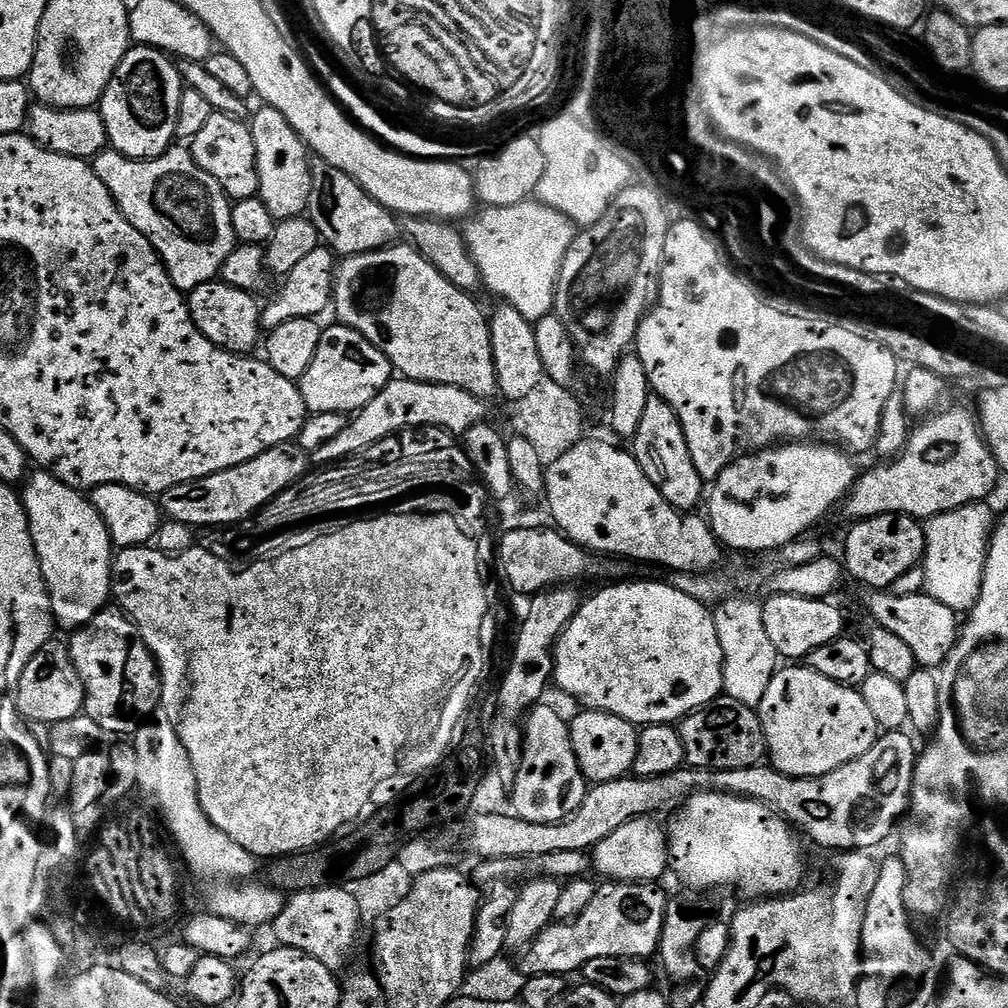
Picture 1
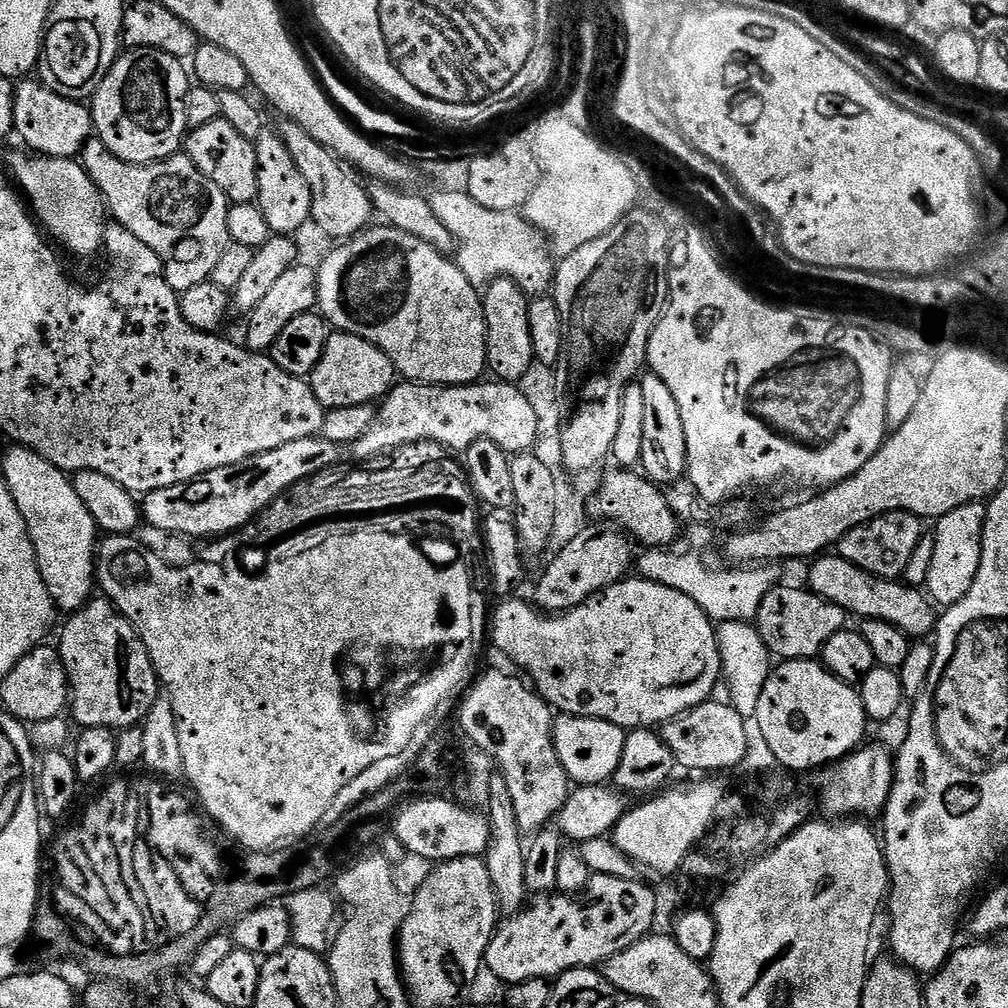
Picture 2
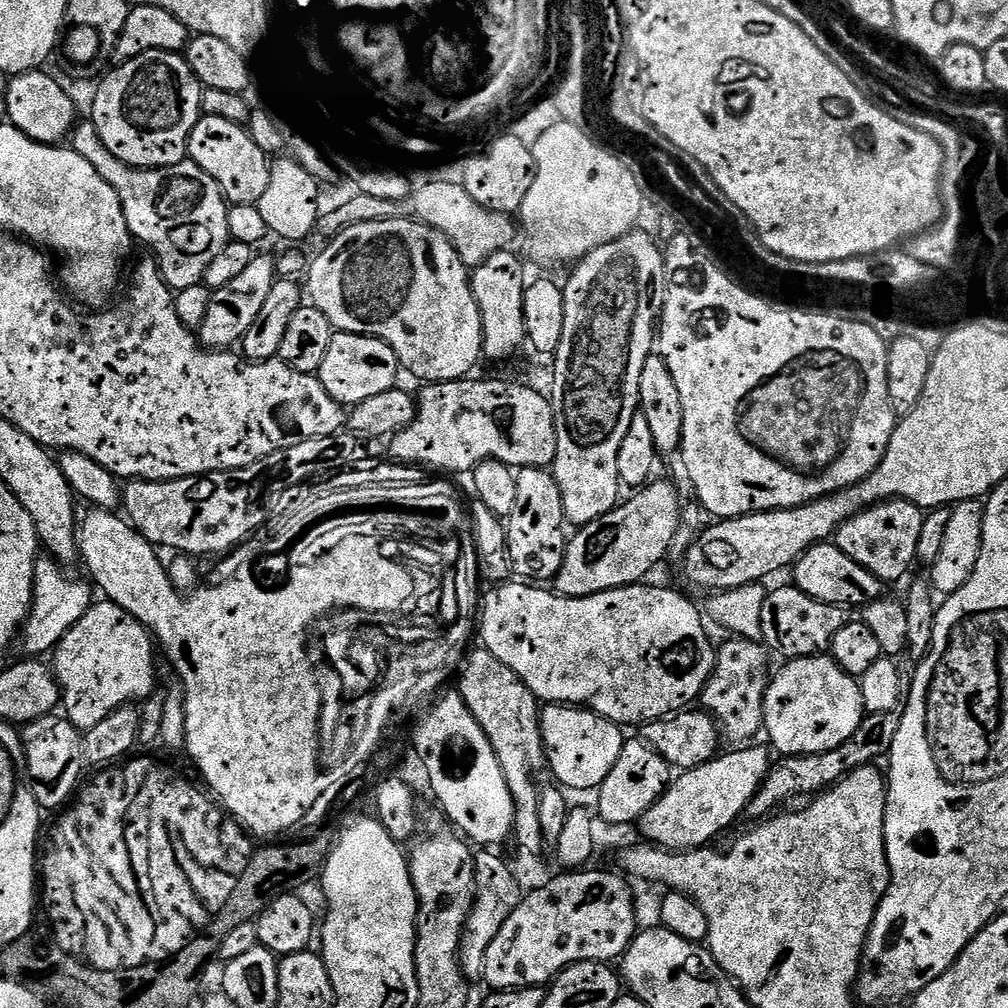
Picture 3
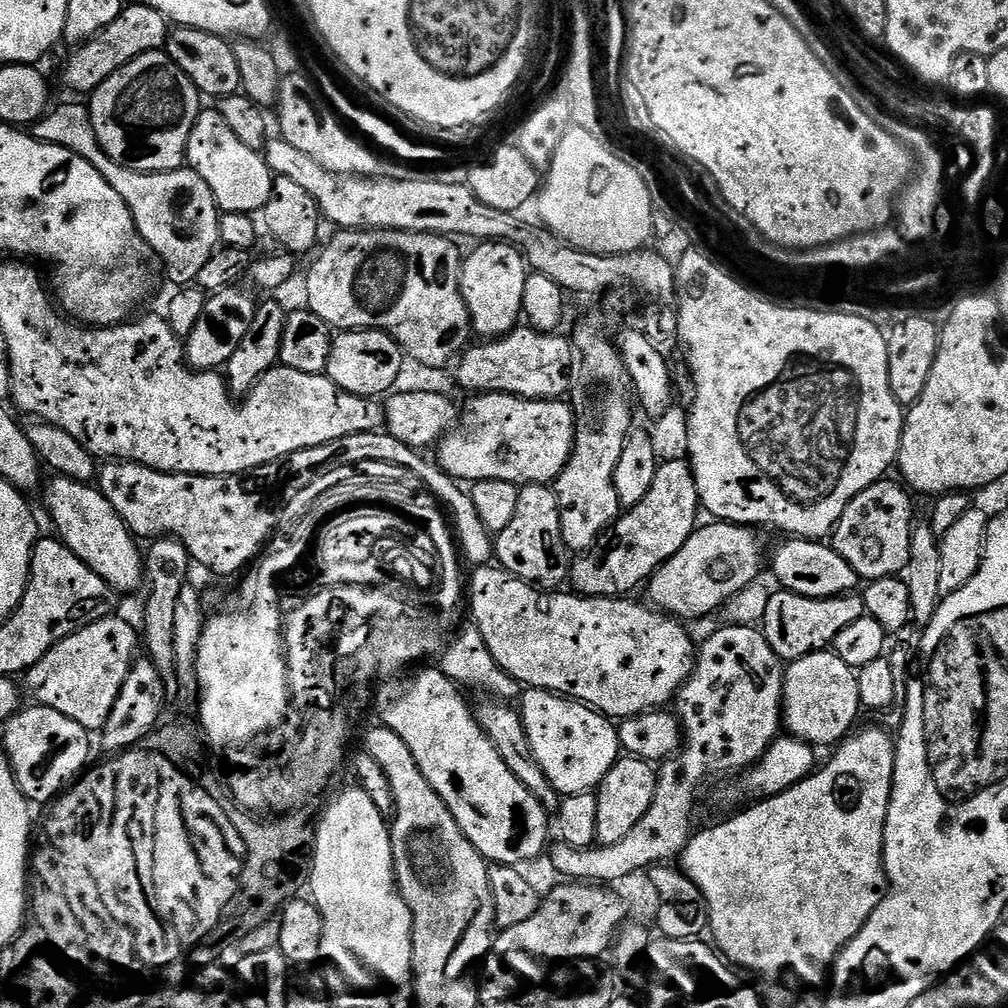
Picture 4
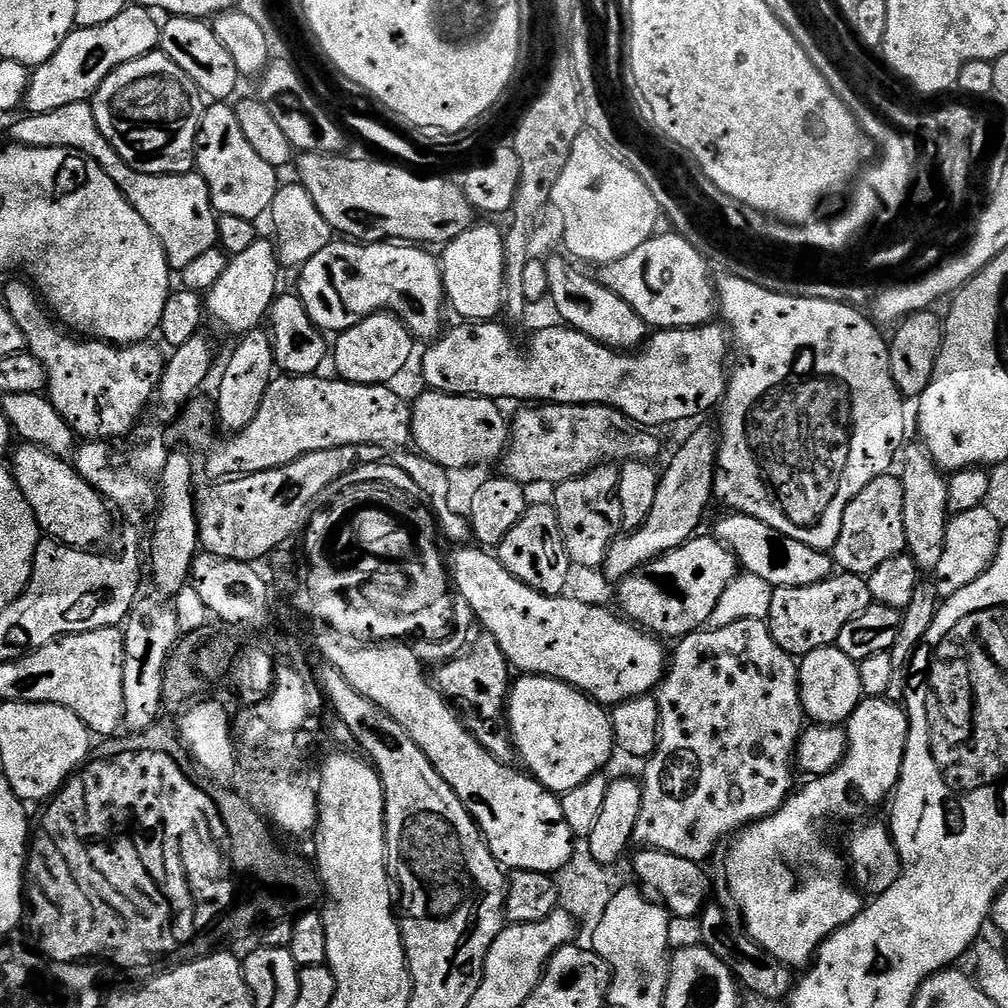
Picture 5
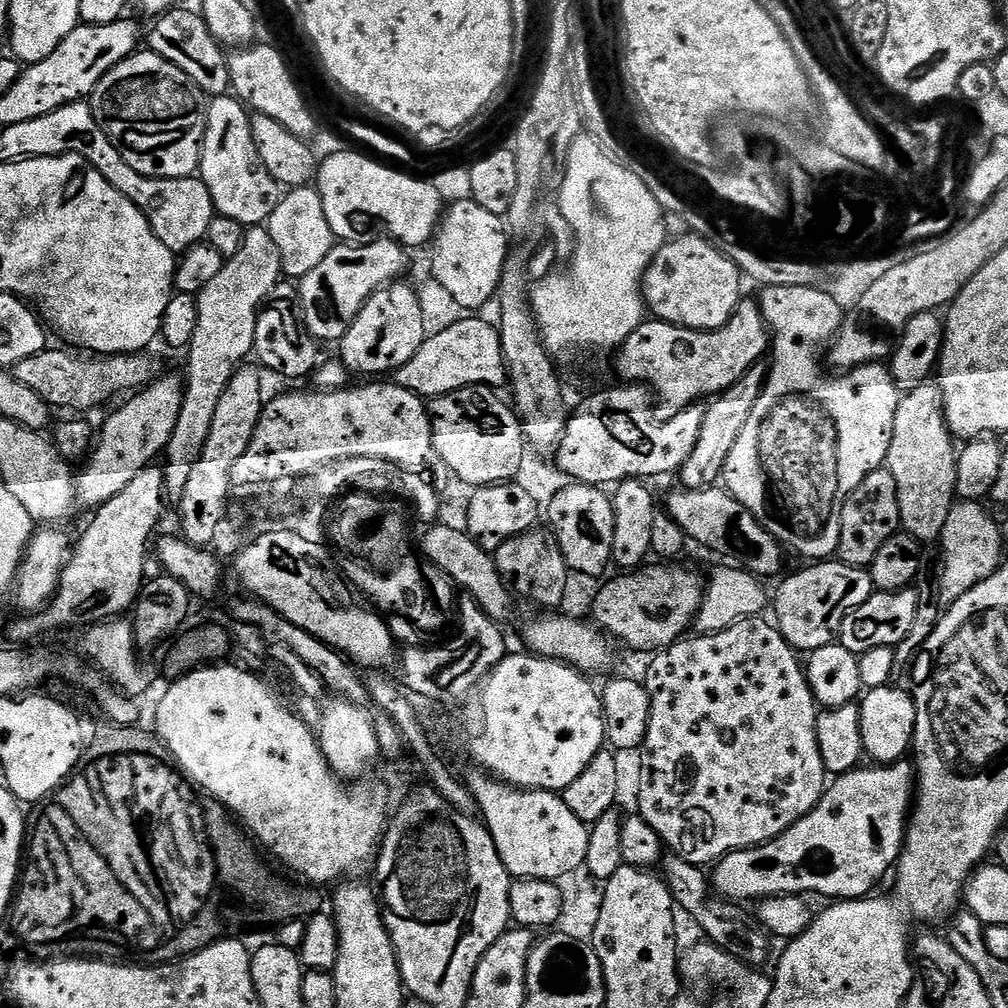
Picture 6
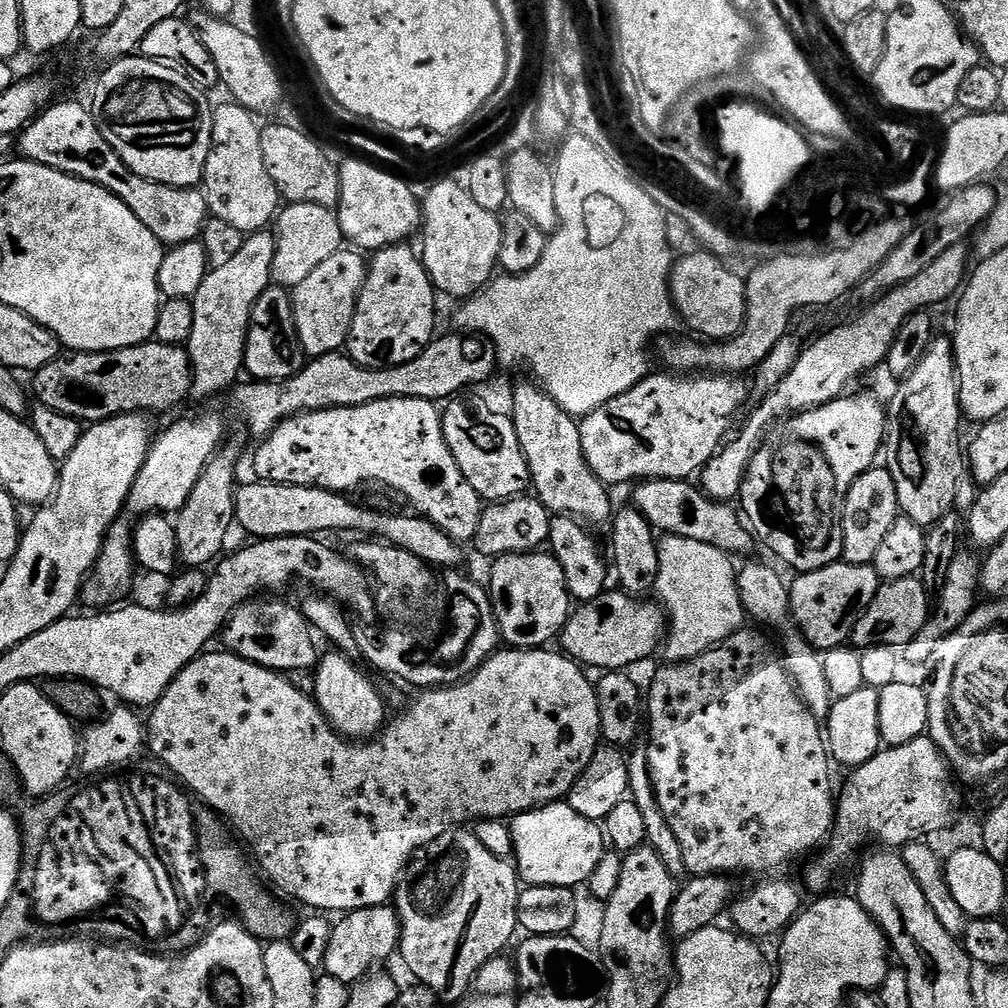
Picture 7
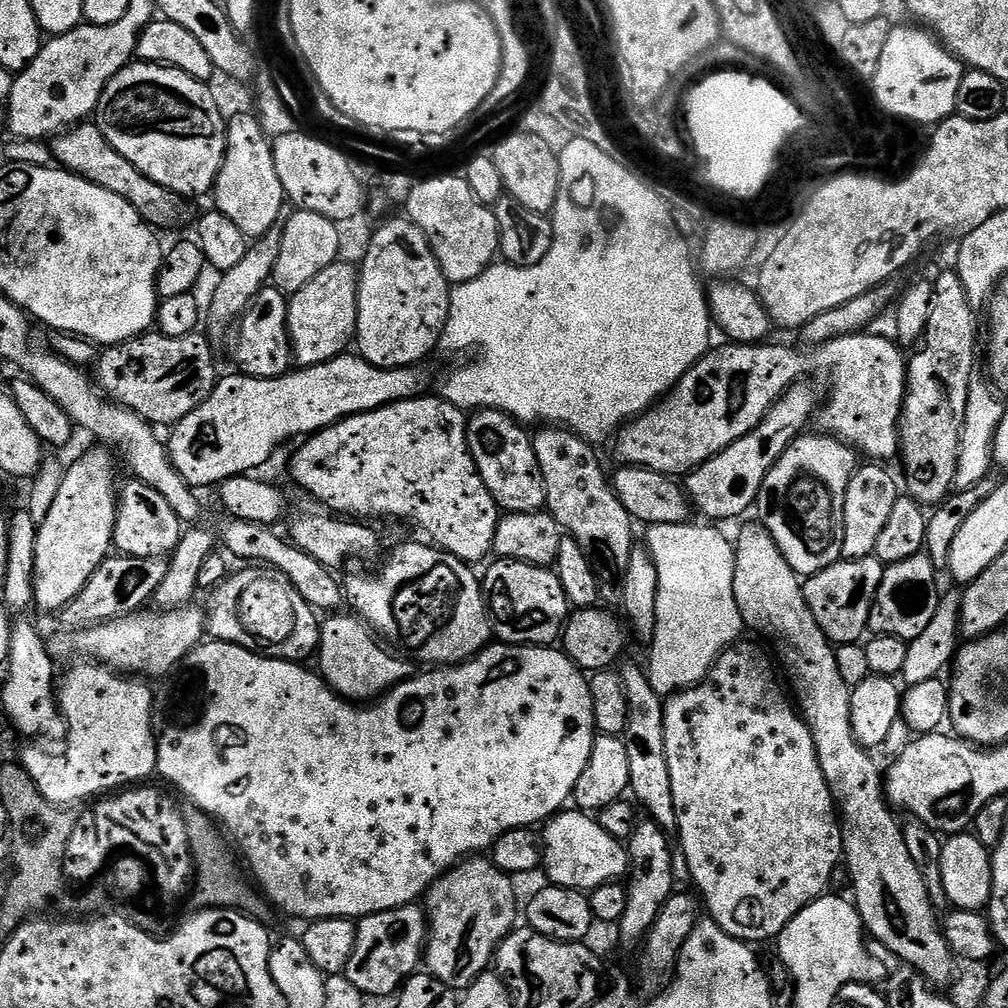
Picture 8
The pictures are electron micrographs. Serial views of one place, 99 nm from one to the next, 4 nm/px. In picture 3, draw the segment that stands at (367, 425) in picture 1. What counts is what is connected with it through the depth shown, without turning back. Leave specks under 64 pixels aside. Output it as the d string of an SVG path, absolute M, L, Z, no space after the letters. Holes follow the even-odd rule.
M465 378L463 380L451 380L441 384L425 383L424 388L418 394L418 415L414 423L408 428L396 433L387 441L388 452L393 461L409 466L419 466L425 470L437 468L437 473L448 474L444 472L464 472L471 473L472 469L477 468L482 462L487 460L497 460L502 464L507 464L513 470L521 468L548 468L556 457L556 415L552 413L552 401L545 393L529 386L527 383L511 384L508 380L476 380L477 378Z

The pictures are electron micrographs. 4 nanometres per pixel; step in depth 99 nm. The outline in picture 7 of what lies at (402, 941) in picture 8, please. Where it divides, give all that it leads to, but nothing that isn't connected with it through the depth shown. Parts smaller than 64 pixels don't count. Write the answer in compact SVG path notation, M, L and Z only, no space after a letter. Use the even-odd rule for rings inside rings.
M381 906L349 912L333 923L330 946L326 946L323 971L338 978L338 982L346 982L351 986L363 980L377 966L383 965L380 964L383 960L395 957L399 947L400 918L395 907Z

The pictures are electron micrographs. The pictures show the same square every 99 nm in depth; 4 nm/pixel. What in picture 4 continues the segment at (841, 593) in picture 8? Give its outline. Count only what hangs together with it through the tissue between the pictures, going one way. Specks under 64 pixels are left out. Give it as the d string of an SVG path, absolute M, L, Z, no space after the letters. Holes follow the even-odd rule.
M776 590L772 592L770 606L766 606L762 631L774 654L778 654L785 662L791 662L835 645L838 634L842 634L850 622L858 622L858 618L865 614L864 598L860 594L806 598L797 592Z

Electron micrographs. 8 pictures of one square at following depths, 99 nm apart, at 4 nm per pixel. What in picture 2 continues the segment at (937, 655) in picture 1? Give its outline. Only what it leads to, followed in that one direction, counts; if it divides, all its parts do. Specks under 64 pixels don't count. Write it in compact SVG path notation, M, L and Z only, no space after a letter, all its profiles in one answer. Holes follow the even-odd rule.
M839 554L821 555L813 564L816 565L813 566L807 583L811 591L823 600L837 604L845 613L852 615L853 612L856 618L890 622L910 638L928 638L933 635L938 623L938 612L935 612L937 609L933 601L919 587L896 578L870 574L854 566L854 562L846 562Z

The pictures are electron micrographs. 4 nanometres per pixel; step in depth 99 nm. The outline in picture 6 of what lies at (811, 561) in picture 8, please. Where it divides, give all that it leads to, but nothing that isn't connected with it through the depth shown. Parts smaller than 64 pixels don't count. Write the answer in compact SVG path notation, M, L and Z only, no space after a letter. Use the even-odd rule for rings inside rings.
M780 286L765 287L758 296L760 312L764 316L764 323L770 329L770 363L768 364L768 378L764 381L764 389L760 392L758 402L754 404L754 410L750 410L750 418L743 428L742 434L738 434L738 442L734 442L734 450L730 450L730 458L726 458L724 475L722 477L723 487L738 501L776 540L780 541L785 549L797 552L800 556L809 556L807 559L812 562L824 562L828 556L837 551L840 547L840 527L842 526L842 510L846 506L846 498L862 486L862 482L880 468L885 467L890 450L890 442L894 438L894 418L898 414L900 405L901 389L896 387L892 381L892 373L883 363L863 364L861 368L853 368L843 374L832 374L827 376L820 363L825 363L829 355L832 341L840 335L840 325L844 323L845 313L834 302L827 290L823 288L811 288L810 286Z

